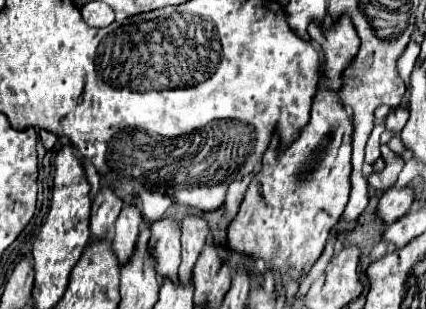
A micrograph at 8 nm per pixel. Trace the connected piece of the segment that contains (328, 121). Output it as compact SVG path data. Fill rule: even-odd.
M347 16L311 22L307 32L323 54L319 90L311 104L311 120L287 148L281 148L279 136L273 134L263 154L263 166L249 184L241 208L227 230L227 238L235 242L237 252L263 258L269 270L279 270L293 280L301 276L307 264L313 264L321 256L349 198L353 118L345 110L339 90L343 86L343 70L359 52L359 36Z

